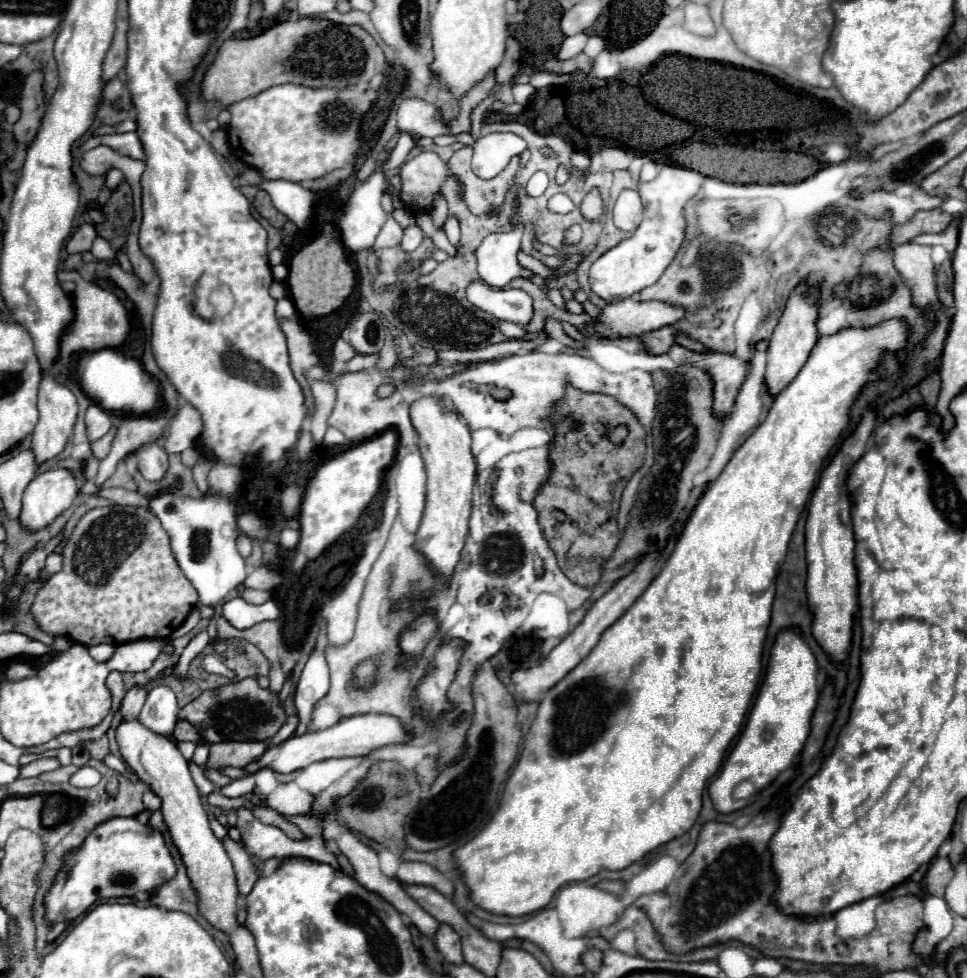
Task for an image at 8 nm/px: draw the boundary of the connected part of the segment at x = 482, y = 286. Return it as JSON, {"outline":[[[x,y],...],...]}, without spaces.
{"outline":[[[475,280],[467,286],[467,300],[497,320],[525,326],[533,318],[533,300],[523,290],[497,290],[481,280]]]}

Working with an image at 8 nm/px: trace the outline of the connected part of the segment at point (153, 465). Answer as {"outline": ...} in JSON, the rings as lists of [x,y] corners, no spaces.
{"outline":[[[149,444],[129,456],[137,458],[137,468],[145,480],[161,480],[167,472],[167,452],[159,444]]]}

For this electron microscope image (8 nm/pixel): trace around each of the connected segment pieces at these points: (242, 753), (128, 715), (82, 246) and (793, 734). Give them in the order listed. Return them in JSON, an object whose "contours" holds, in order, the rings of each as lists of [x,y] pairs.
{"contours":[[[[221,742],[209,746],[209,758],[205,762],[205,768],[221,770],[227,766],[233,768],[245,768],[255,758],[263,754],[269,742]]],[[[133,686],[127,690],[123,704],[121,704],[121,714],[125,720],[131,720],[141,712],[145,696],[147,696],[147,686]]],[[[83,224],[67,240],[67,252],[73,254],[73,252],[87,252],[87,250],[91,250],[91,244],[93,244],[95,236],[97,236],[95,228],[91,224]]],[[[793,628],[781,630],[775,636],[765,680],[759,688],[745,730],[727,756],[721,772],[709,784],[709,796],[715,810],[723,814],[735,810],[733,788],[739,782],[749,780],[757,790],[761,790],[793,764],[795,756],[801,752],[809,736],[809,720],[813,716],[813,708],[817,706],[817,692],[817,662],[811,648]]]]}

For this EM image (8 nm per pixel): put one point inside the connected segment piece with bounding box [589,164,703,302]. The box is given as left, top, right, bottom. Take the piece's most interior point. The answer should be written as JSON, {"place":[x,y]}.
{"place":[637,262]}

